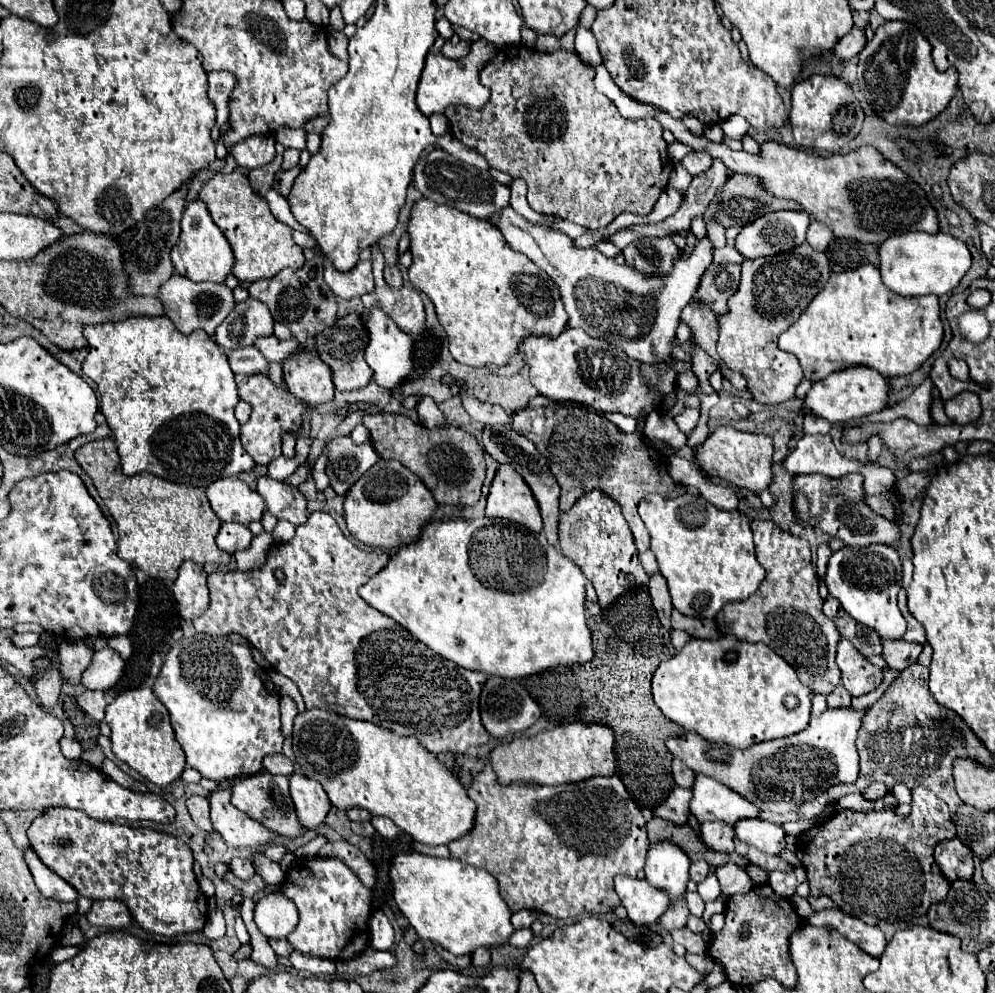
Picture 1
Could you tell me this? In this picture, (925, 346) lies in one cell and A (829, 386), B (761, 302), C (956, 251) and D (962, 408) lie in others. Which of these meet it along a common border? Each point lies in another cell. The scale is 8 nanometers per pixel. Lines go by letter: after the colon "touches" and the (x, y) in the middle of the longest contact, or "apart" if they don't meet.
A: touches (853, 366)
B: touches (793, 323)
C: touches (901, 294)
D: apart

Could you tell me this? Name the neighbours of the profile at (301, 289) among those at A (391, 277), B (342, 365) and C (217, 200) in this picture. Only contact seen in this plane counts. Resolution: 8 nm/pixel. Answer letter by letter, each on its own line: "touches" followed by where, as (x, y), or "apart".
A: apart
B: touches (326, 328)
C: touches (278, 272)

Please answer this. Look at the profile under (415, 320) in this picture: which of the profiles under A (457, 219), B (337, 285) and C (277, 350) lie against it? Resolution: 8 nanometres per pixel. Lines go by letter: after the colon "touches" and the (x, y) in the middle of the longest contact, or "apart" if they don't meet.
A: touches (413, 287)
B: touches (373, 280)
C: apart

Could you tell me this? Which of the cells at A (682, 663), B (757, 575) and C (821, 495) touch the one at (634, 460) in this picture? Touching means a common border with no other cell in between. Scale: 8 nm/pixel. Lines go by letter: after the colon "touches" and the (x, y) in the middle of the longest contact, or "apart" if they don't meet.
A: apart
B: touches (640, 516)
C: apart

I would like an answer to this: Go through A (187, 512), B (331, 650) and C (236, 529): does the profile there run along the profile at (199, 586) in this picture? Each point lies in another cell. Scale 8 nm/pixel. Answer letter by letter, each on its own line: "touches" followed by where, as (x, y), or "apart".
A: touches (181, 565)
B: touches (209, 600)
C: apart

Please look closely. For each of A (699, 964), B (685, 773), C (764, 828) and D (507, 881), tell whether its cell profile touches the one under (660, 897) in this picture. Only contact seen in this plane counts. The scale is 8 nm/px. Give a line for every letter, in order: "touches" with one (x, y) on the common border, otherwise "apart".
A: apart
B: apart
C: apart
D: touches (614, 886)

